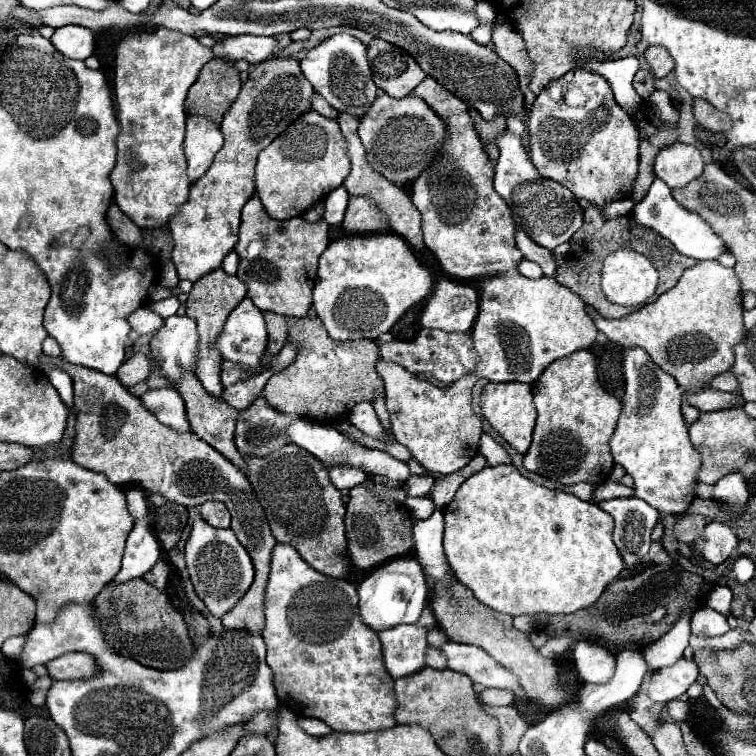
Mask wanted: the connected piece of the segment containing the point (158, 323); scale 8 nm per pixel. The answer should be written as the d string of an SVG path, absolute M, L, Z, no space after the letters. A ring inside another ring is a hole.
M141 306L129 314L129 324L137 334L155 334L163 326L163 318L151 312L147 306Z

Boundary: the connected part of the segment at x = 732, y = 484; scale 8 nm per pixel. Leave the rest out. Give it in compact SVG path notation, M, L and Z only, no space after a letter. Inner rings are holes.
M731 472L731 474L723 476L713 488L713 500L729 504L733 512L743 512L747 498L749 498L747 484L745 484L743 474L739 474L739 472Z

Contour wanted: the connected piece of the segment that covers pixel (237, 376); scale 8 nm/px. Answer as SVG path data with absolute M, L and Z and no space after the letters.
M223 360L223 364L221 364L221 384L223 384L223 388L229 388L231 384L235 384L239 380L245 380L247 372L249 372L249 368L245 370L245 366Z

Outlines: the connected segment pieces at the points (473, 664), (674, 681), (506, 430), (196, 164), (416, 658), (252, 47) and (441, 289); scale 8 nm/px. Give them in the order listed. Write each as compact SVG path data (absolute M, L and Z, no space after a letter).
M447 642L443 646L443 652L447 654L449 670L469 676L475 684L483 684L485 688L509 690L513 694L521 688L519 678L479 646Z
M681 658L674 665L653 673L647 694L655 702L679 698L696 681L698 674L699 669L694 661Z
M489 382L483 392L481 392L481 412L487 418L487 422L499 432L499 436L511 444L511 448L515 448L517 452L525 454L529 444L531 444L531 434L535 428L535 406L533 406L533 392L529 384L521 384L521 382L505 382L505 384L495 384Z
M187 116L187 126L185 126L185 156L187 156L187 174L189 180L195 182L201 178L207 168L213 162L213 156L217 150L223 146L223 136L221 130L211 124L209 118L203 116Z
M429 608L423 610L419 622L401 624L383 632L377 632L383 648L387 672L393 678L411 676L427 666L427 630L435 628L435 618Z
M225 36L217 40L211 50L215 52L215 58L237 62L245 58L251 64L263 62L267 56L277 54L277 40L267 36Z
M439 278L421 312L421 326L467 332L477 316L477 292L471 286Z

